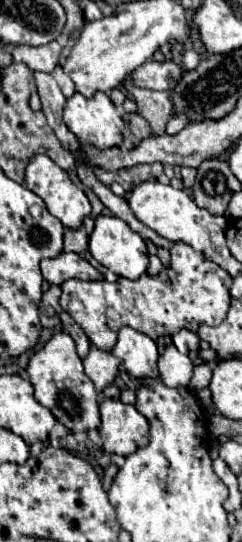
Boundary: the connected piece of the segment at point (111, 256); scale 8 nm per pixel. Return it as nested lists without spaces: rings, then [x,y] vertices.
[[[98,216],[96,218],[94,230],[90,234],[90,252],[108,270],[112,270],[114,274],[124,276],[128,280],[140,278],[148,266],[148,250],[146,250],[144,240],[124,220],[116,218],[116,216]]]

